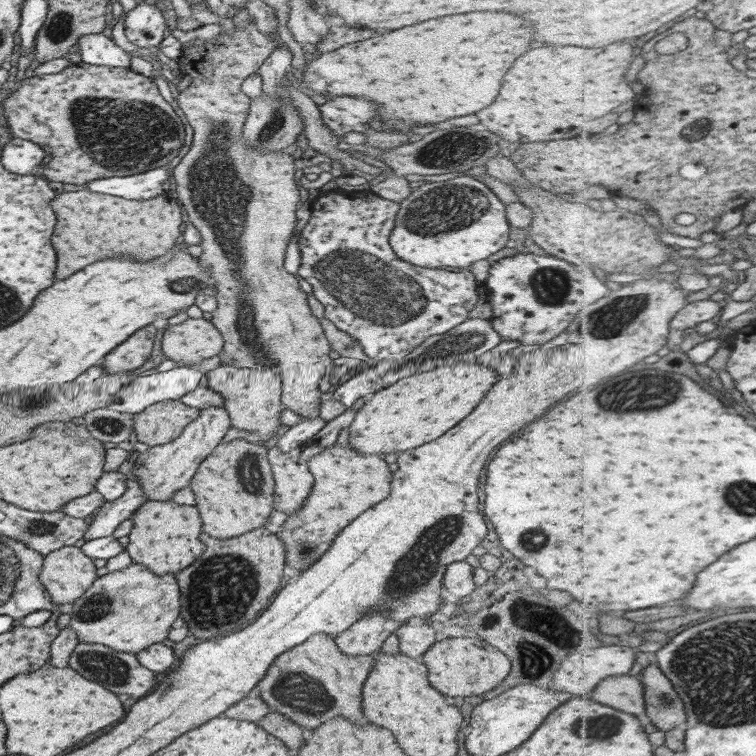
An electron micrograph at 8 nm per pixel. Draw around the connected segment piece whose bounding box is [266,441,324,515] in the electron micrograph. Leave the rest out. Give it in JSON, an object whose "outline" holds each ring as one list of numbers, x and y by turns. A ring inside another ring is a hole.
{"outline":[[308,441,289,451,281,451,275,446,266,451,274,480,274,510,291,515,301,507,313,486,313,477,307,468,307,460,319,454,323,448]]}

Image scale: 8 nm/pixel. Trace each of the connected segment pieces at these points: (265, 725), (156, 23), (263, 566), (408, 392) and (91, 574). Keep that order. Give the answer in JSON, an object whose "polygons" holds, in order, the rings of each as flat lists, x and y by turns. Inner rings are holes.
{"polygons":[[[269,710,257,725,261,727,265,732,269,732,271,736,279,738,289,750,299,750,303,744,305,744,305,738,303,738,303,732,300,727,297,728,295,722,291,722,289,718,277,714,273,710]],[[145,2,137,3,125,13,123,32,127,40,146,51,151,46,157,46,163,40,163,16,160,8]],[[265,526,239,534,235,538,211,538,200,532,204,544,201,558,174,577,179,588,179,618,185,620,188,633,199,641,209,641,240,632,251,624,271,602,281,588,285,546,276,534,269,534],[203,586,213,586,219,596,203,596]],[[457,364,437,368,437,380,433,372,419,372,400,378,393,384,365,398,348,425,348,444,359,454,398,454,417,448,447,433,469,414,483,395,497,381,497,372,477,364]],[[73,545,63,546,42,557,37,579,47,591,51,602,61,606,83,596,89,584,97,578,95,569,93,561,81,549]]]}

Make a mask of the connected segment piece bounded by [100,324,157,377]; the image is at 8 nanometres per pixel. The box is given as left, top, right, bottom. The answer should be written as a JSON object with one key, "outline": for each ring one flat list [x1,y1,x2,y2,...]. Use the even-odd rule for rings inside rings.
{"outline":[[148,324,115,346,100,360,104,376,125,374,127,371,139,368,151,354,155,334,157,329]]}

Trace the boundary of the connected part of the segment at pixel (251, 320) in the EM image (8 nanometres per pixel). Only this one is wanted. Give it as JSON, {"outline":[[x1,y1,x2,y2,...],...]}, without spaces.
{"outline":[[249,22,242,28,234,28,234,31,230,34,221,31,219,32,219,36,215,36,215,38,211,38,207,42,203,42,199,39,193,39,187,42,187,48,183,50,183,56,177,60,175,70,181,74,180,76,184,76,185,74,190,76,191,82,183,91,179,92,176,102,177,106,179,106,185,115,189,126,192,128,192,141,187,154,185,154,179,164,173,168,172,176,173,182,175,183,175,194,178,200,181,201,183,210,185,210,187,217,189,217,190,224,197,229,197,232,201,236,200,245,202,253,197,257,197,260,199,260,201,266,209,270,209,285,213,285,215,289,213,298,216,300,217,307,210,312,211,318,209,318,209,321,211,321,211,324,219,331,223,339,223,346,218,352,218,364,227,364,227,366,235,366,235,368,249,369,266,367,268,370,277,372,281,378,282,391,280,401,283,408,297,413,299,418,313,419,318,416,318,408,321,402,319,397,321,392,317,388,317,384,319,384,319,380,321,380,325,374,331,372,333,363,331,362,332,359,327,355,330,351,329,343,325,335,323,335,320,322,311,314,306,301,306,294,301,291,296,278,283,269,285,248,297,222,295,211,296,208,298,208,299,190,297,190,297,186,295,186,294,172,297,169,296,165,298,163,294,161,291,155,283,154,281,151,259,153,258,151,247,149,245,140,241,138,241,135,243,135,241,134,241,129,243,129,243,123,245,122,250,102,250,99,245,96,245,92,241,92,241,81,251,76,251,74,258,72,259,65,273,52,277,42,280,42,277,32,263,34,263,32,259,32,259,30,255,28,253,22]]}

